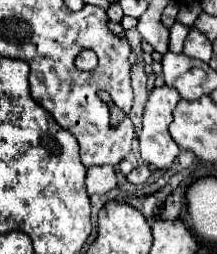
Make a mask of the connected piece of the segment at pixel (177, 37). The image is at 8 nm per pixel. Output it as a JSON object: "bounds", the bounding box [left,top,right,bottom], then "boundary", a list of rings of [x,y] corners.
{"bounds":[168,22,188,54],"boundary":[[[176,22],[176,24],[170,28],[170,48],[168,48],[168,50],[180,54],[180,52],[182,52],[182,46],[184,46],[186,34],[188,34],[188,28]]]}

